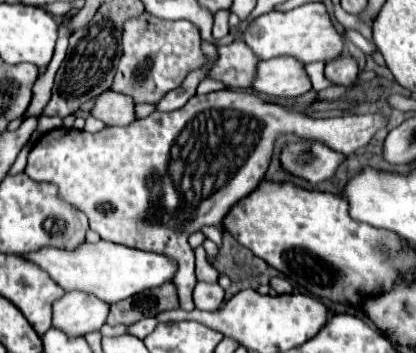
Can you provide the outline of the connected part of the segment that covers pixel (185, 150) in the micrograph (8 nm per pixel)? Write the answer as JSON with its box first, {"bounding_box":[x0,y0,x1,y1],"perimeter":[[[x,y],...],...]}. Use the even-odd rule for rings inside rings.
{"bounding_box":[24,90,390,310],"perimeter":[[[218,90],[206,96],[190,98],[180,110],[164,114],[154,112],[148,118],[136,120],[128,126],[104,126],[96,134],[74,128],[56,128],[46,132],[30,150],[24,174],[28,174],[34,182],[52,182],[58,188],[58,198],[84,212],[90,220],[90,228],[98,232],[102,240],[176,258],[178,274],[174,284],[178,302],[180,308],[192,310],[196,276],[194,250],[188,244],[188,236],[206,224],[220,226],[228,210],[256,190],[268,168],[278,134],[292,132],[300,138],[320,138],[342,154],[354,154],[356,150],[364,148],[378,130],[386,128],[388,120],[390,118],[384,112],[314,120],[304,114],[288,112],[276,104],[266,104],[256,94]]]}

